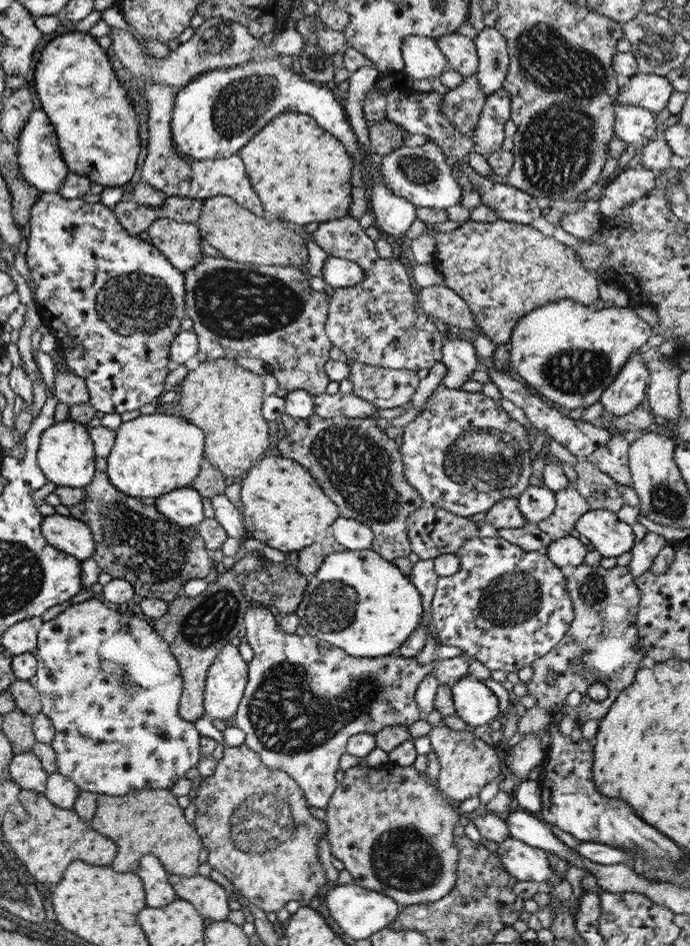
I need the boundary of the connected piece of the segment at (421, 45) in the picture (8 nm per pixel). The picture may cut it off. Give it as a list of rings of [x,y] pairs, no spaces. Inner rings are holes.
[[[409,35],[401,43],[403,72],[411,79],[437,79],[447,69],[447,61],[434,39],[419,35]]]

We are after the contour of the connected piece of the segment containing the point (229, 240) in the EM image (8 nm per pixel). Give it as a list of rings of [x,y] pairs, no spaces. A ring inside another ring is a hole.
[[[223,195],[203,200],[195,224],[201,239],[233,262],[300,268],[308,260],[305,242],[292,225],[271,217],[255,216]]]

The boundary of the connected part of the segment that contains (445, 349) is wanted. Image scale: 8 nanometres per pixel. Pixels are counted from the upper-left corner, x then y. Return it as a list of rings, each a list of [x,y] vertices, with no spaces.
[[[453,335],[443,342],[440,351],[440,361],[446,368],[440,383],[450,389],[459,389],[473,370],[479,367],[480,359],[476,356],[469,336],[460,338]]]

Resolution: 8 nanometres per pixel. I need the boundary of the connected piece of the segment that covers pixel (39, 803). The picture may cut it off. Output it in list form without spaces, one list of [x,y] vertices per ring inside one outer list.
[[[20,789],[19,804],[23,808],[23,812],[27,814],[27,824],[23,824],[27,830],[23,832],[23,842],[17,842],[21,838],[19,836],[19,826],[17,828],[7,828],[3,830],[5,840],[9,842],[11,850],[17,854],[17,858],[23,862],[23,866],[27,868],[27,872],[31,872],[31,876],[39,882],[57,882],[63,876],[65,866],[71,860],[83,860],[87,864],[93,866],[103,866],[109,864],[116,855],[115,844],[97,834],[88,822],[74,813],[72,809],[62,809],[56,807],[52,802],[45,798],[43,793],[36,793],[30,790]]]

